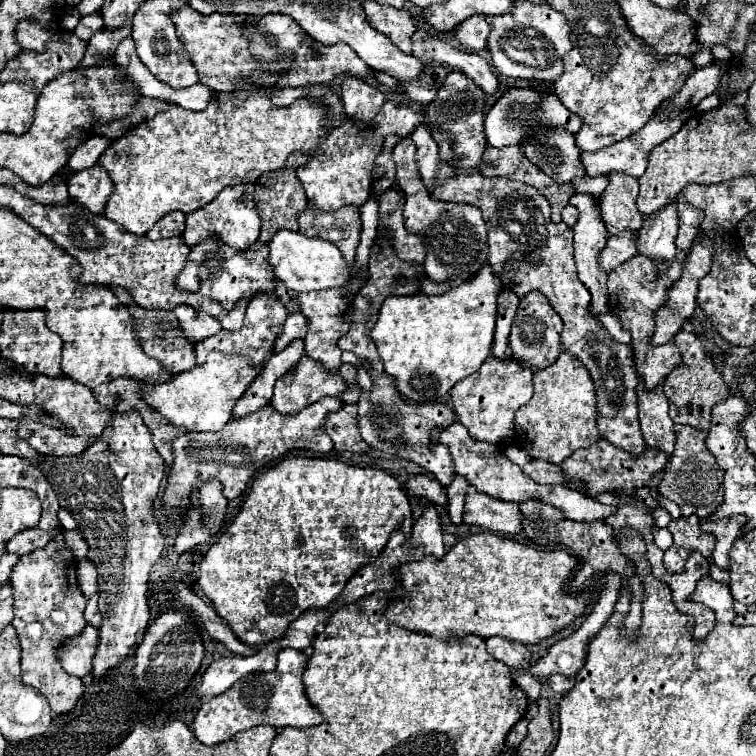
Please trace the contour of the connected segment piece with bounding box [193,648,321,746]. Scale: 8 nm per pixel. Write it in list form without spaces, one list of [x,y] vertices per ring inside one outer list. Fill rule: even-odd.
[[[283,648],[277,654],[277,668],[273,672],[261,672],[245,676],[243,680],[235,682],[227,696],[217,696],[215,700],[207,700],[193,720],[193,734],[199,742],[211,746],[223,740],[229,740],[233,734],[269,724],[279,728],[293,726],[293,728],[311,728],[321,722],[321,714],[307,702],[305,688],[301,682],[303,668],[307,664],[307,656],[293,648]]]

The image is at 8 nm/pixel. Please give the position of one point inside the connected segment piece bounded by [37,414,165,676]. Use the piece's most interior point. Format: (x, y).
(110, 488)

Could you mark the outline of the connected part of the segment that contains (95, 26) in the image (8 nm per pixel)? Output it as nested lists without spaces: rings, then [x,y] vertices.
[[[79,22],[79,24],[77,24],[77,28],[73,30],[73,34],[75,34],[79,40],[89,42],[89,40],[91,40],[91,36],[93,36],[95,32],[99,32],[101,28],[103,28],[103,24],[101,24],[101,22]]]

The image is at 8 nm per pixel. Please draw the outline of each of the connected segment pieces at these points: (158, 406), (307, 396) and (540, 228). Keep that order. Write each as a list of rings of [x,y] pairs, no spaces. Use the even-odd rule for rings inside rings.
[[[211,352],[207,356],[207,362],[201,366],[193,366],[191,370],[171,374],[165,382],[145,382],[135,380],[139,384],[141,398],[161,416],[167,418],[173,426],[187,428],[187,430],[199,430],[199,432],[217,432],[221,430],[227,420],[231,418],[231,410],[239,396],[245,392],[249,382],[261,372],[263,364],[249,366],[243,358],[223,356],[219,352]]]
[[[301,356],[301,360],[275,382],[271,406],[275,406],[277,412],[291,414],[323,396],[341,396],[347,388],[339,372],[329,372],[317,360]]]
[[[455,168],[457,170],[457,176],[453,178],[453,180],[449,180],[447,184],[441,184],[439,188],[435,188],[435,192],[431,192],[431,196],[435,198],[435,200],[447,200],[447,202],[467,202],[467,204],[473,204],[473,206],[477,206],[477,208],[481,208],[481,212],[483,212],[483,220],[485,220],[485,226],[487,226],[487,246],[489,246],[489,264],[493,266],[493,272],[501,278],[501,282],[503,282],[503,286],[505,288],[509,288],[509,290],[513,290],[517,296],[525,296],[527,292],[533,292],[533,290],[539,290],[549,302],[551,302],[551,306],[555,308],[555,312],[561,316],[561,320],[563,320],[563,332],[561,332],[561,344],[563,344],[563,348],[567,350],[567,352],[571,352],[573,356],[577,356],[581,362],[583,362],[583,366],[589,370],[589,374],[591,374],[591,378],[593,378],[593,382],[595,382],[595,390],[597,390],[597,430],[599,430],[599,434],[601,434],[601,438],[605,438],[605,440],[609,440],[613,446],[617,446],[617,448],[621,448],[621,450],[625,450],[625,452],[631,452],[631,456],[639,456],[639,454],[643,454],[643,450],[647,448],[647,444],[645,444],[645,440],[643,440],[643,436],[641,436],[641,430],[639,430],[639,420],[637,420],[637,394],[635,394],[635,386],[637,386],[637,376],[635,376],[635,366],[633,366],[633,352],[631,352],[631,346],[623,346],[623,344],[619,344],[619,342],[615,342],[615,340],[611,340],[611,336],[607,336],[607,330],[603,328],[603,324],[599,322],[599,320],[595,320],[595,318],[591,318],[591,316],[587,316],[587,304],[591,302],[591,296],[589,296],[589,292],[587,292],[587,288],[581,284],[581,280],[577,278],[577,270],[575,270],[575,262],[573,262],[573,228],[571,226],[567,226],[565,222],[559,222],[559,224],[555,224],[555,222],[551,222],[551,218],[549,218],[549,202],[547,202],[547,198],[543,196],[543,194],[539,194],[535,188],[531,188],[531,186],[527,186],[527,184],[523,184],[523,182],[515,182],[515,180],[503,180],[503,178],[487,178],[487,176],[483,176],[481,172],[459,172],[459,168]],[[509,258],[513,258],[513,260],[517,260],[517,266],[511,266],[511,268],[505,268],[505,264],[507,264],[507,260]]]

